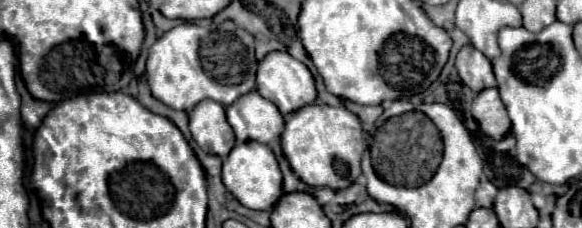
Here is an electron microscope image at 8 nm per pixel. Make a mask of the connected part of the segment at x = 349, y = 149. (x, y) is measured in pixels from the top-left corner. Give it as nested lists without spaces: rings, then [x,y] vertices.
[[[312,103],[294,111],[282,131],[282,151],[292,171],[310,187],[346,189],[360,177],[360,159],[366,139],[360,119],[346,107],[330,107],[324,103]]]

